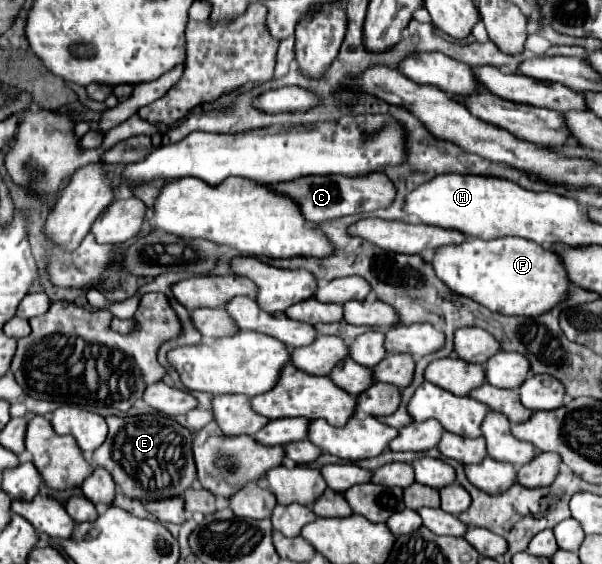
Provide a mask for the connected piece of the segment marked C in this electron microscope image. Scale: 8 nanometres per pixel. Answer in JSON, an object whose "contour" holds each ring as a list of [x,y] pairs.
{"contour":[[[370,173],[366,177],[346,177],[346,175],[326,175],[326,177],[302,177],[288,183],[270,185],[272,191],[296,199],[302,215],[308,223],[320,225],[328,219],[338,219],[344,215],[374,213],[378,209],[388,209],[394,203],[396,187],[384,173]]]}

